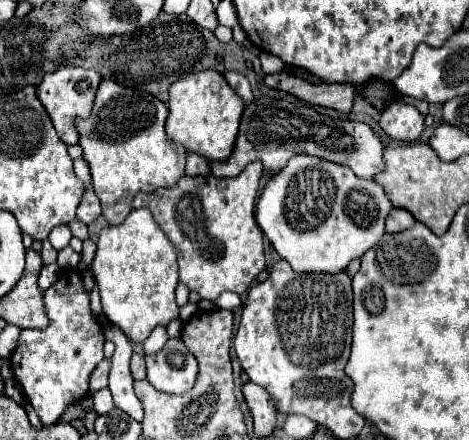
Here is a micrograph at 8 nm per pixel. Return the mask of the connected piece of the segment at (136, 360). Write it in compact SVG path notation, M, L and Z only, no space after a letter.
M132 354L130 370L132 370L134 380L142 380L146 378L146 366L144 366L144 356L142 356L142 354Z

